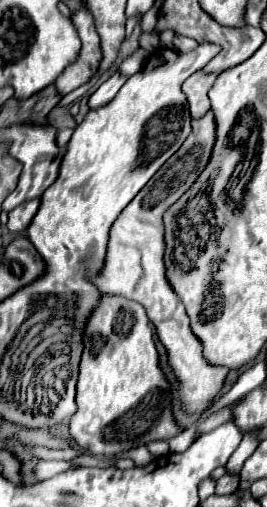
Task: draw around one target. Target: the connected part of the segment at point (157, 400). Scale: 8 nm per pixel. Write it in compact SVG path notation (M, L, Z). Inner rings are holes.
M104 294L84 328L84 350L76 382L76 412L70 418L72 440L96 454L116 456L152 440L170 440L180 434L170 408L170 384L158 368L152 328L138 302ZM94 346L102 346L94 354Z

